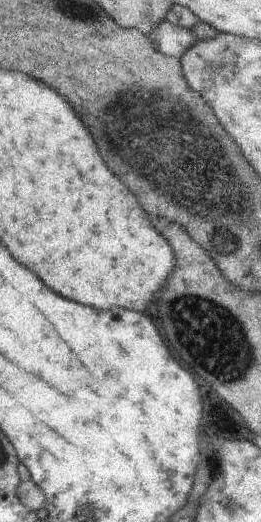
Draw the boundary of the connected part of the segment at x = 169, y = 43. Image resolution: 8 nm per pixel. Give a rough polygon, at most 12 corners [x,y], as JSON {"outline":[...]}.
{"outline":[[166,20],[148,33],[165,54],[180,59],[200,40],[192,28]]}

